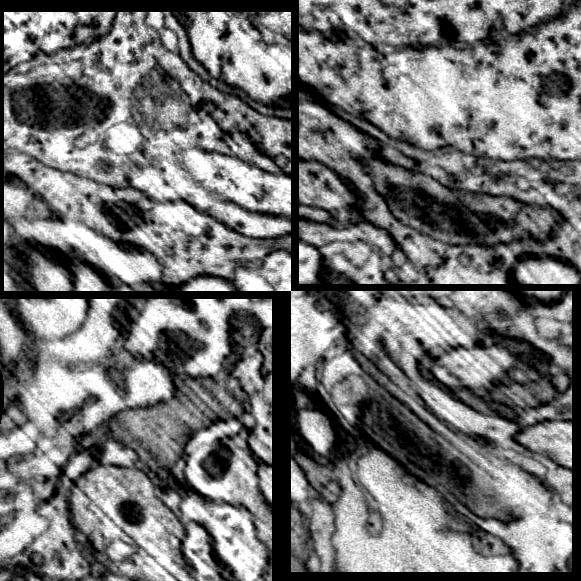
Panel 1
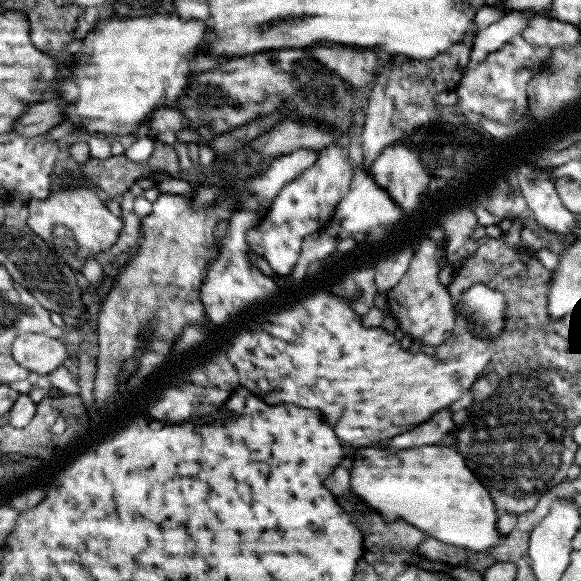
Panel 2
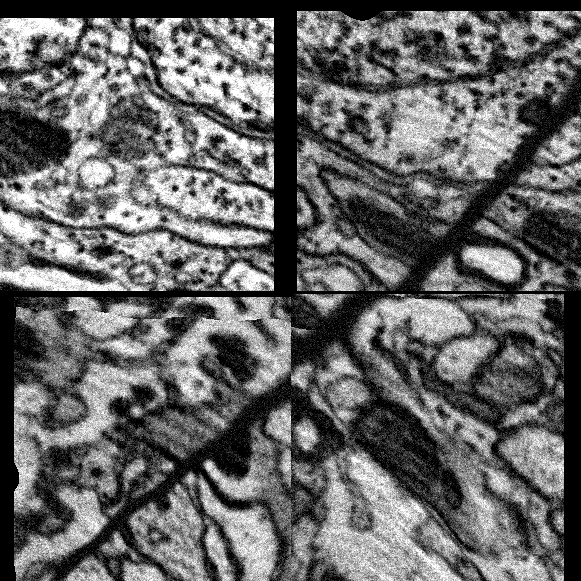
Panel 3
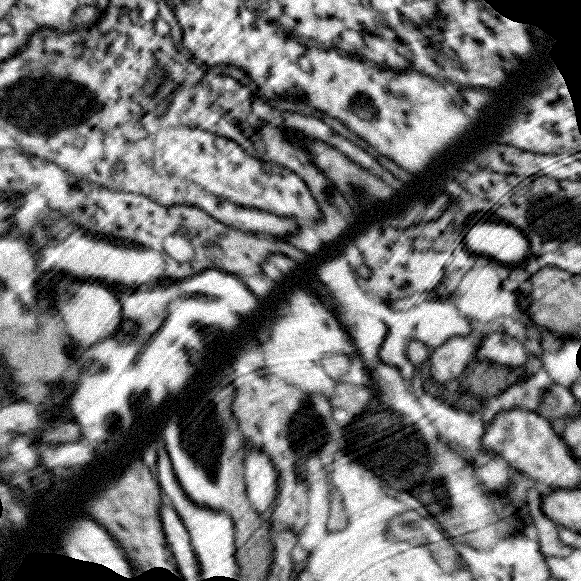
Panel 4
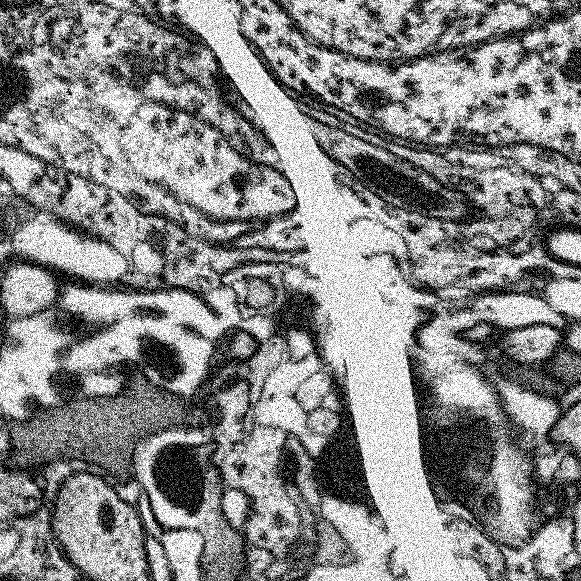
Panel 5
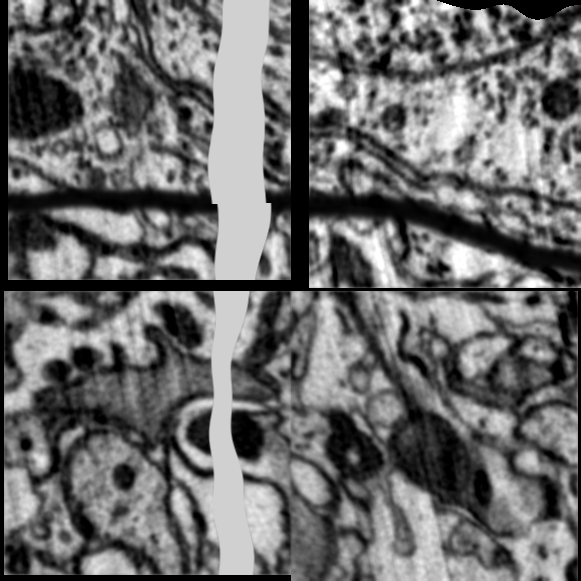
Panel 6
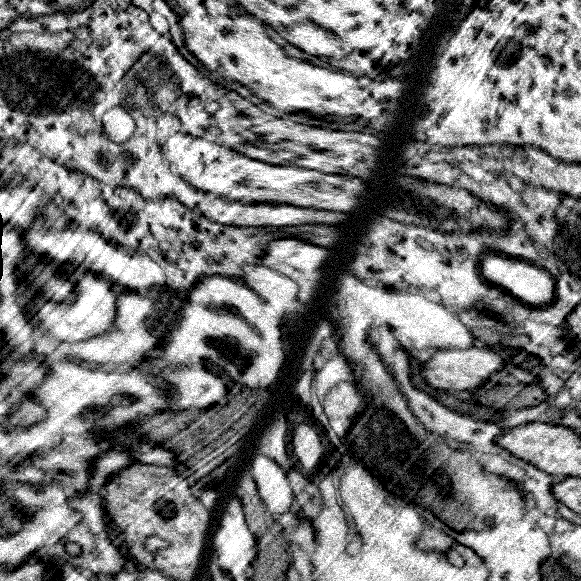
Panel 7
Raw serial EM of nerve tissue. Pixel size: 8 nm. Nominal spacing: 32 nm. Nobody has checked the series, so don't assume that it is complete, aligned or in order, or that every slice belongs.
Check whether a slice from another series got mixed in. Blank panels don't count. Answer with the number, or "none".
2

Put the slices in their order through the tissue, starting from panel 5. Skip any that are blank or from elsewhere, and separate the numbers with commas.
5, 4, 6, 3, 7, 1

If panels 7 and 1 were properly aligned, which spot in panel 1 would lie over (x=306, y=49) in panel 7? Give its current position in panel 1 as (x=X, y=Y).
(x=275, y=28)

